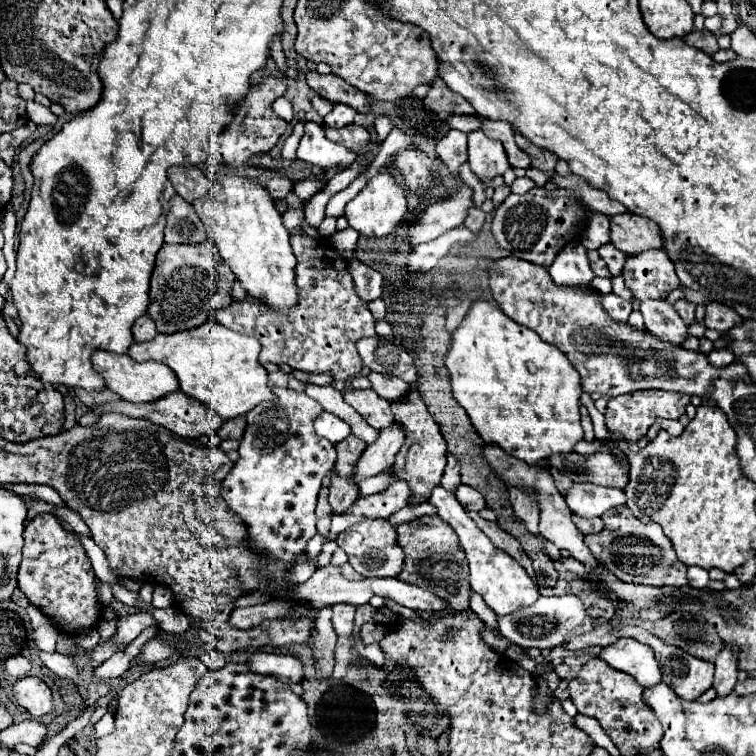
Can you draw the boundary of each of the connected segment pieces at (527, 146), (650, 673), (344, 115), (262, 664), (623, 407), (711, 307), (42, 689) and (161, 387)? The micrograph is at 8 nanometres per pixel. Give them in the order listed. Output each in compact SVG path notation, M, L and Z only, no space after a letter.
M516 135L516 143L522 151L530 153L532 165L544 173L554 173L554 163L556 163L556 155L552 155L552 151L546 151L542 147L536 147L532 143L528 143L522 135Z
M618 639L614 645L604 647L598 657L612 669L632 675L642 687L660 683L660 669L652 655L652 649L634 639Z
M334 105L334 109L324 117L324 127L346 127L354 123L356 111L346 105Z
M256 651L248 659L248 671L254 671L258 675L270 675L282 683L302 683L302 661L292 655L276 655L266 651Z
M634 391L632 395L620 395L608 401L606 409L606 427L612 435L622 435L626 441L638 441L656 419L680 419L686 413L686 405L690 397L684 393L668 393L668 391Z
M708 303L706 305L706 317L704 317L704 323L708 329L716 329L720 333L726 333L730 331L732 327L740 325L744 319L732 311L730 307L724 307L722 303Z
M36 677L18 679L12 687L12 693L16 705L24 707L32 715L32 719L40 719L52 709L52 693L42 679Z
M94 351L92 365L104 377L106 387L130 403L152 403L152 401L162 399L180 389L176 373L158 361L138 363L130 355L116 355L110 351Z

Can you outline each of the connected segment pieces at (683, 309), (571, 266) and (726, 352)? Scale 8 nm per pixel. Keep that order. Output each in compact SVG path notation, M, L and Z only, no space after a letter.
M680 299L680 301L674 303L674 307L676 307L678 315L684 319L684 323L688 323L688 325L694 325L694 323L696 323L696 317L694 317L696 305L694 305L694 303L690 303L690 301L686 301L686 299Z
M570 243L564 247L548 271L560 287L590 287L590 281L594 279L586 249L580 243Z
M728 347L726 349L714 349L712 353L708 353L708 361L716 367L726 367L734 361L734 353Z

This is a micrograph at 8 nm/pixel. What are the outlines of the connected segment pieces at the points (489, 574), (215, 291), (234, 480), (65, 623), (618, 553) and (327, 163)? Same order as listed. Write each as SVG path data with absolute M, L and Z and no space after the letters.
M434 487L430 501L438 507L438 515L458 533L460 545L462 545L462 549L466 553L466 559L468 559L468 565L470 565L472 589L486 601L486 605L496 615L514 613L520 607L532 605L538 599L538 595L540 595L538 587L530 579L526 569L516 559L512 559L508 553L494 547L494 543L476 527L476 523L466 515L464 507L458 503L458 499L452 493L444 491L444 487Z
M212 239L196 245L162 245L156 255L156 267L150 281L148 315L154 319L158 333L176 333L200 327L210 319L214 309L232 301L232 281L234 273L220 257Z
M280 389L274 401L256 405L246 417L248 427L240 441L240 459L222 481L222 497L240 515L250 531L250 545L260 557L294 561L316 535L316 499L322 479L334 469L336 449L316 435L314 419L322 405L304 391Z
M38 515L38 519L24 523L24 549L22 549L22 563L18 571L18 589L26 595L30 605L38 607L46 617L50 617L56 627L64 635L82 635L96 627L96 623L102 617L102 605L96 595L96 575L90 567L90 559L80 545L78 537L70 531L66 531L60 521L54 515Z
M626 505L608 509L602 515L602 521L604 521L604 531L600 531L600 535L588 535L586 545L590 547L592 555L600 559L600 565L612 571L620 581L654 585L654 587L662 585L682 587L688 583L686 567L676 559L672 543L668 543L668 537L660 531L658 523L634 517Z
M306 123L306 133L298 147L298 159L314 167L320 167L322 171L330 171L330 169L344 171L344 169L350 169L356 155L340 147L338 143L332 143L330 139L326 139L324 129L320 125Z

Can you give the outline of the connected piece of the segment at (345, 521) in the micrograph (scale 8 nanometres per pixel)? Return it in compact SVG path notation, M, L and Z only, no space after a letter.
M392 481L390 487L382 493L370 495L370 497L360 497L344 515L336 515L332 517L332 529L328 533L328 541L324 543L324 549L320 553L318 565L328 565L330 557L336 549L336 535L344 529L348 529L350 525L356 525L364 519L388 519L392 513L400 511L402 507L408 505L408 487L406 483L400 481Z

